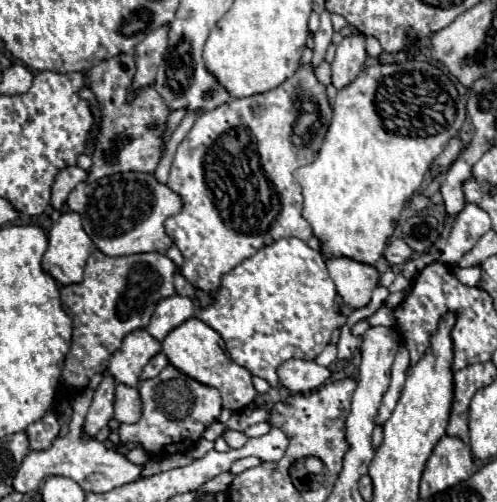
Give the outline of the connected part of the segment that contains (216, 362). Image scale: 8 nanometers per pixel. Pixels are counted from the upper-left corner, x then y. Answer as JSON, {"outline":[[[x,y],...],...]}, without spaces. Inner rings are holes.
{"outline":[[[191,317],[185,323],[181,323],[179,327],[169,331],[169,335],[163,339],[163,353],[167,355],[169,363],[173,363],[179,371],[187,373],[189,377],[195,377],[199,383],[217,387],[221,393],[221,399],[223,399],[223,407],[241,411],[255,399],[257,391],[251,383],[251,373],[245,367],[231,361],[227,357],[227,353],[221,349],[221,345],[225,345],[225,343],[215,329],[211,329],[201,319]]]}

